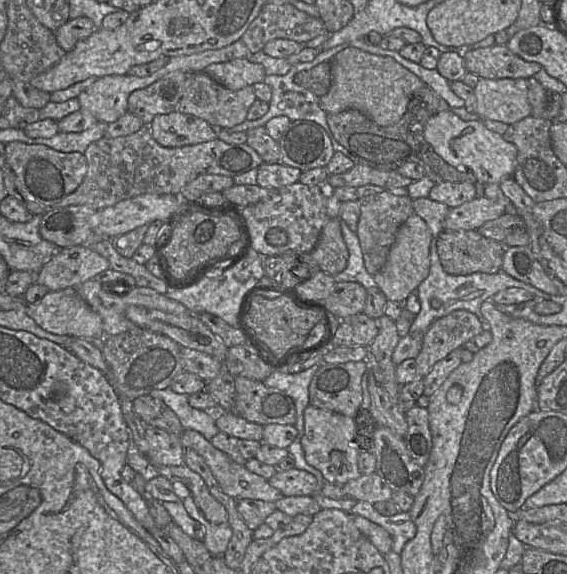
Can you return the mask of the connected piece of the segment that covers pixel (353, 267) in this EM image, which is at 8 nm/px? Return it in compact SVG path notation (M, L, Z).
M340 220L340 228L348 248L349 257L346 268L334 276L335 282L357 282L366 289L376 286L374 276L365 268L357 233L350 230L342 220Z

